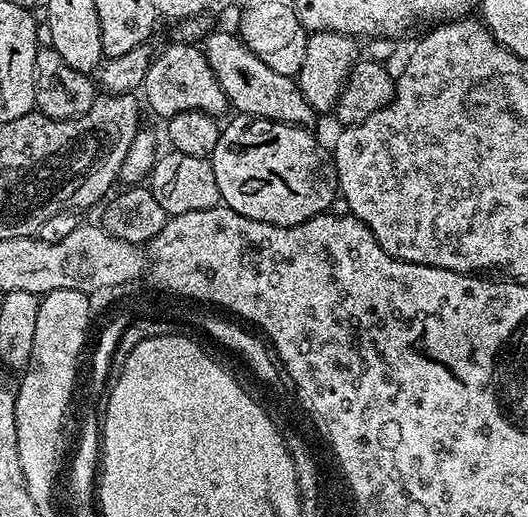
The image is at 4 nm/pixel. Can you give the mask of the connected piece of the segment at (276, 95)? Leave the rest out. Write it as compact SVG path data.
M211 31L204 38L204 52L227 102L234 105L239 114L247 117L263 117L269 121L283 121L289 125L313 126L316 114L308 99L300 91L297 80L272 71L262 57L257 57L241 40L237 32Z

